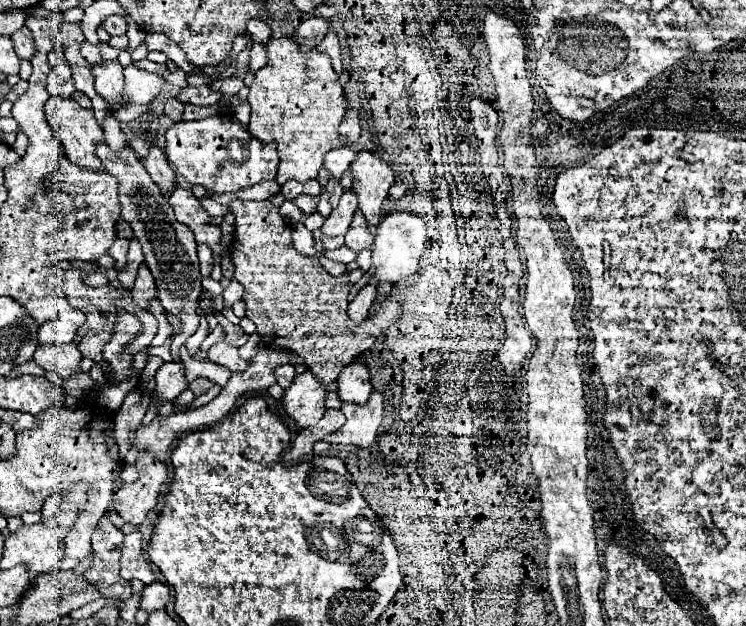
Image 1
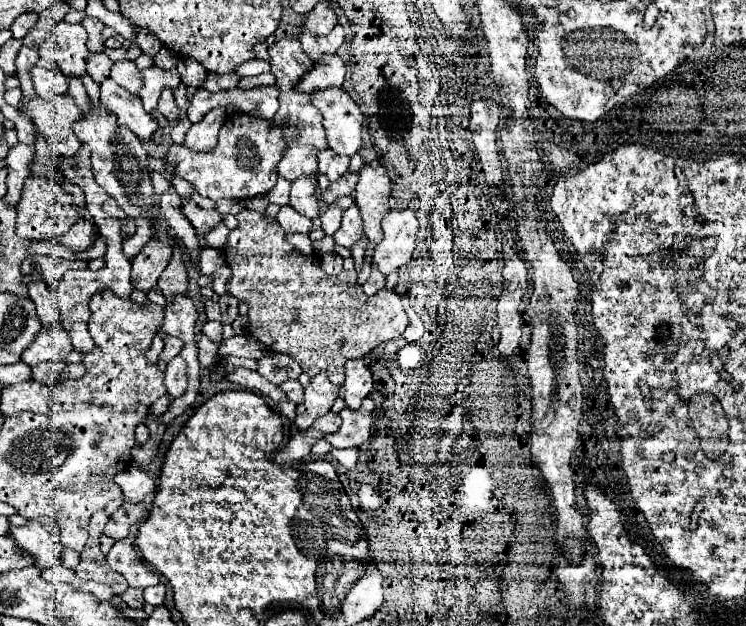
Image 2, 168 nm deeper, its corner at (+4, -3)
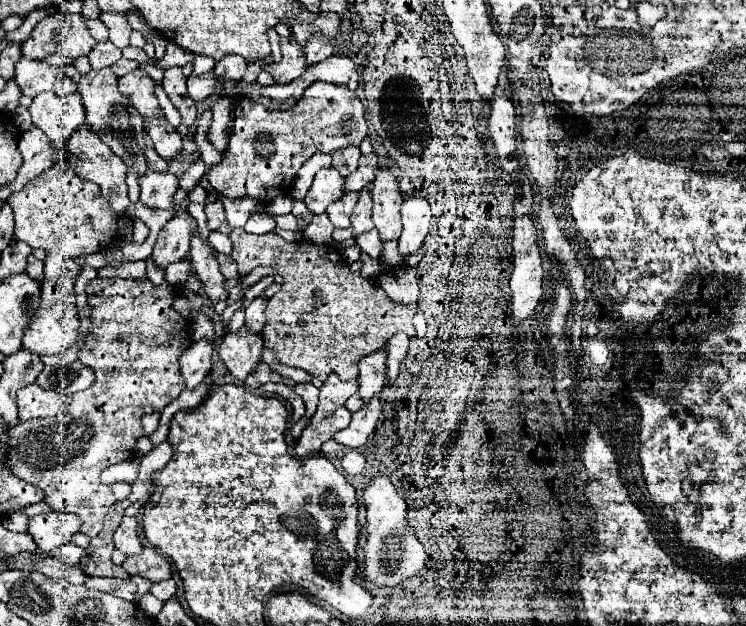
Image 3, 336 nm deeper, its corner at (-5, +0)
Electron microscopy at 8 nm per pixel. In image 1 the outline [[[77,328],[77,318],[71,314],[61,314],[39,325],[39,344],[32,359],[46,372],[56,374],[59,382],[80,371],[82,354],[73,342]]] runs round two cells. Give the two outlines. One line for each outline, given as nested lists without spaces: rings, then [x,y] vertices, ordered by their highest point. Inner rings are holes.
[[[61,314],[46,320],[45,324],[39,325],[38,342],[39,344],[67,344],[73,342],[75,332],[79,328],[77,318],[71,314]]]
[[[74,342],[38,344],[32,359],[37,366],[44,368],[46,372],[56,374],[59,382],[61,382],[80,371],[79,363],[82,360],[82,354]]]

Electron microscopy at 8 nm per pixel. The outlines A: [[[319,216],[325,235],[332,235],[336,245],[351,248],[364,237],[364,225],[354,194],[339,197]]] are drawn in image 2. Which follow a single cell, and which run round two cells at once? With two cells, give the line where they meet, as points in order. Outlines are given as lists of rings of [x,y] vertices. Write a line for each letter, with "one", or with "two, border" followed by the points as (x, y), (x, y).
A: two, border (354, 204), (341, 215), (340, 223), (332, 236)

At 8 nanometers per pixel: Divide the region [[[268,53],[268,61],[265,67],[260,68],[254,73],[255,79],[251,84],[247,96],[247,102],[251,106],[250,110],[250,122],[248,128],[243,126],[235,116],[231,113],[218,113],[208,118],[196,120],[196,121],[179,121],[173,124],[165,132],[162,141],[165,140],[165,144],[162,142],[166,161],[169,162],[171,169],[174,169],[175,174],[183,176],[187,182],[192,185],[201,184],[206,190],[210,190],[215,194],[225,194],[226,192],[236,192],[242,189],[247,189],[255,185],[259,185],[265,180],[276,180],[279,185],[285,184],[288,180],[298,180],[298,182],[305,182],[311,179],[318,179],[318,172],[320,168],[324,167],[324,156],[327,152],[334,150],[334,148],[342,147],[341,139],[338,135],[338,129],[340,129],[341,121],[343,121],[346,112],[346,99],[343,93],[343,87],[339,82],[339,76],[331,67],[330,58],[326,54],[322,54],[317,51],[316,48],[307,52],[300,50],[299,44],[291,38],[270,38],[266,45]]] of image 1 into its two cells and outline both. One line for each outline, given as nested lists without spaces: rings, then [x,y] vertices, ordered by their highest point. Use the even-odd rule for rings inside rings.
[[[270,38],[266,45],[268,61],[265,67],[254,73],[247,102],[251,106],[249,132],[262,143],[274,143],[278,153],[278,172],[276,181],[279,185],[288,180],[305,182],[318,179],[320,168],[324,167],[324,156],[334,148],[342,147],[338,135],[341,121],[346,112],[346,99],[339,76],[331,67],[330,58],[317,51],[316,48],[307,52],[300,50],[299,44],[291,38]]]
[[[218,113],[196,121],[179,121],[165,132],[162,142],[166,161],[175,174],[183,176],[192,185],[201,184],[215,194],[236,192],[259,185],[265,180],[276,180],[278,172],[278,153],[274,143],[262,143],[253,137],[248,128],[243,126],[231,113]]]

